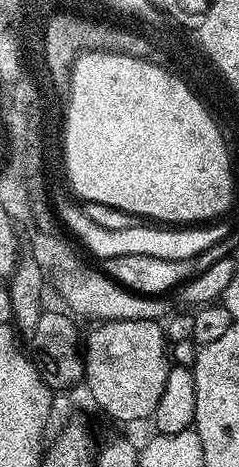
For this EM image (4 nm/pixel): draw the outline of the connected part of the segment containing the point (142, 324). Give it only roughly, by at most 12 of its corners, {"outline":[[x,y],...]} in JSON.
{"outline":[[156,320],[102,321],[84,388],[117,421],[152,418],[171,368]]}

